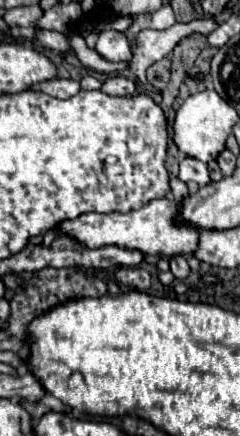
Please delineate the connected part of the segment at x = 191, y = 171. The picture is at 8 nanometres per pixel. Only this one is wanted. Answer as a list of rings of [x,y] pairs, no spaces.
[[[185,158],[185,160],[181,160],[179,180],[181,180],[181,182],[195,182],[195,184],[199,184],[199,186],[209,184],[211,178],[209,178],[207,164],[203,164],[203,162],[195,160],[195,158]]]

